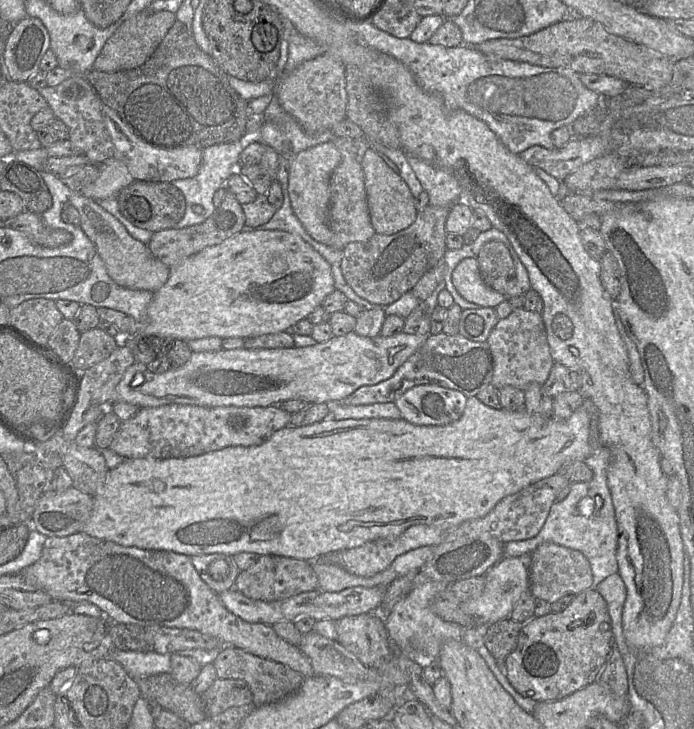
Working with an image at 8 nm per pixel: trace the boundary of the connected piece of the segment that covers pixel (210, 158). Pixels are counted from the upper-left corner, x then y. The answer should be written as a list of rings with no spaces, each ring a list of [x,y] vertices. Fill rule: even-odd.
[[[247,136],[239,141],[232,143],[217,144],[203,149],[202,160],[198,173],[191,178],[174,180],[171,183],[179,188],[186,200],[186,210],[184,216],[176,223],[174,228],[181,229],[184,227],[200,224],[206,220],[215,210],[213,196],[215,192],[225,186],[230,175],[236,171],[240,165],[240,155],[246,143],[250,140],[259,140],[256,136]]]

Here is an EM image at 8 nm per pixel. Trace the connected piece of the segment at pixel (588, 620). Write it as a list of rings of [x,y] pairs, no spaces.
[[[591,588],[576,595],[562,612],[535,616],[523,624],[515,650],[504,660],[505,675],[525,698],[535,702],[561,700],[598,680],[614,645],[607,603]]]

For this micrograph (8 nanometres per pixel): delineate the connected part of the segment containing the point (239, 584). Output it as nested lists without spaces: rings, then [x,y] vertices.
[[[260,555],[256,563],[240,571],[234,588],[248,598],[265,602],[280,601],[311,592],[318,589],[318,578],[312,562],[279,555]]]

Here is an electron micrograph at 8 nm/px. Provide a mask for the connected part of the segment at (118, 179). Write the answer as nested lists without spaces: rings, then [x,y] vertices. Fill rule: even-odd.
[[[112,157],[99,165],[99,175],[95,181],[80,190],[84,197],[97,200],[117,198],[118,193],[131,184],[134,178],[127,166]]]

